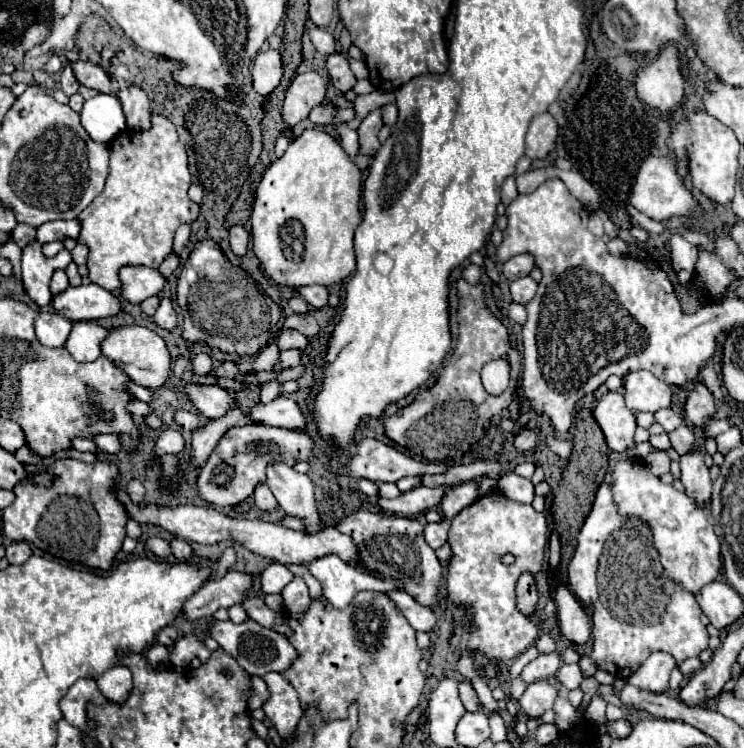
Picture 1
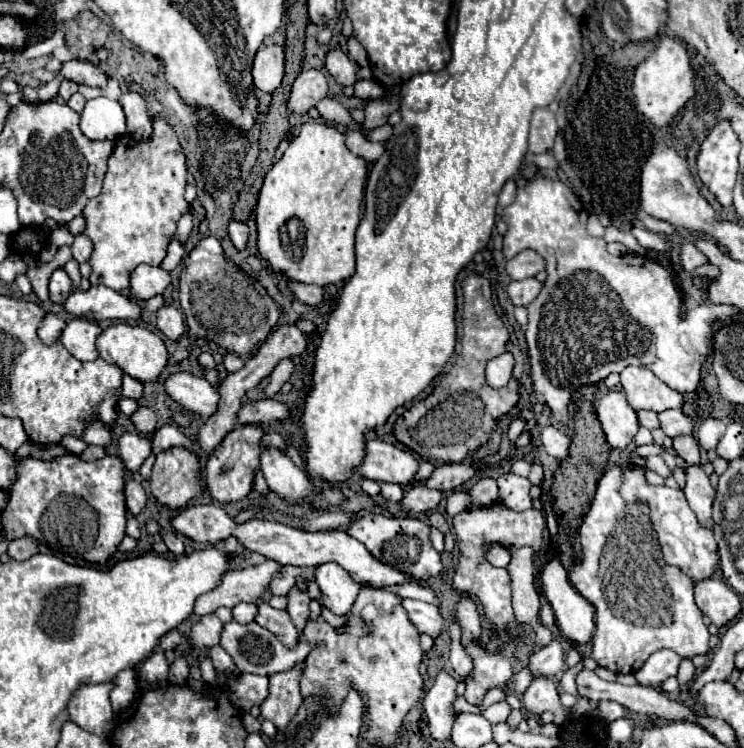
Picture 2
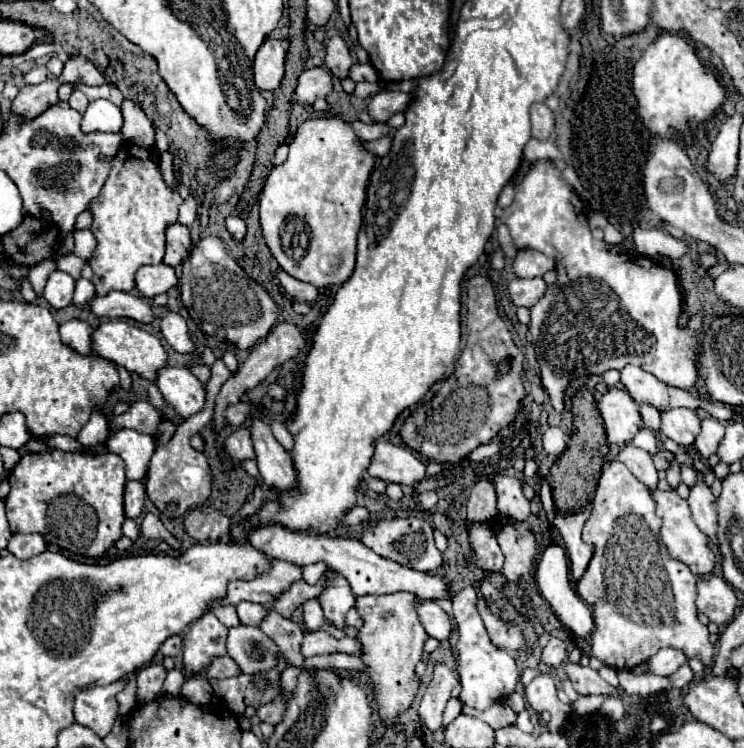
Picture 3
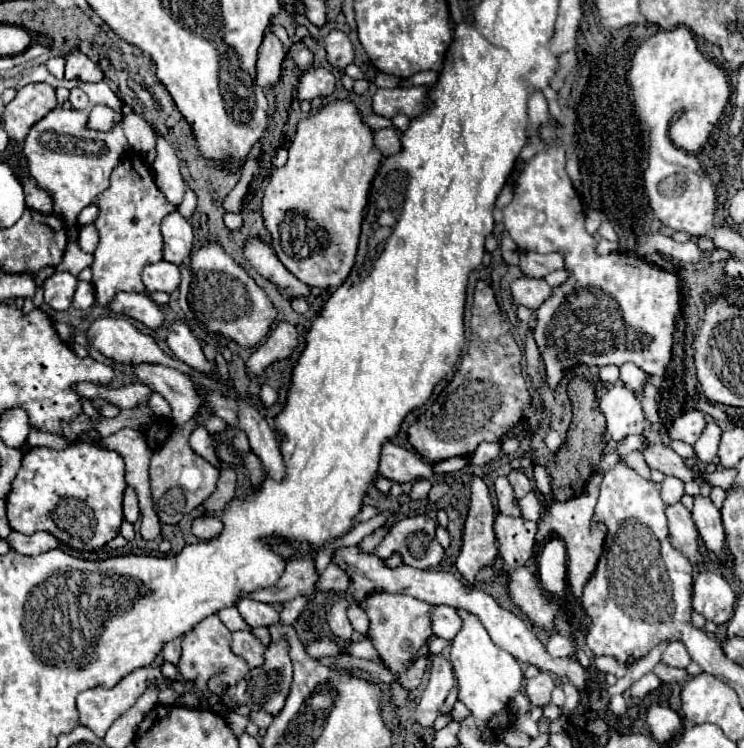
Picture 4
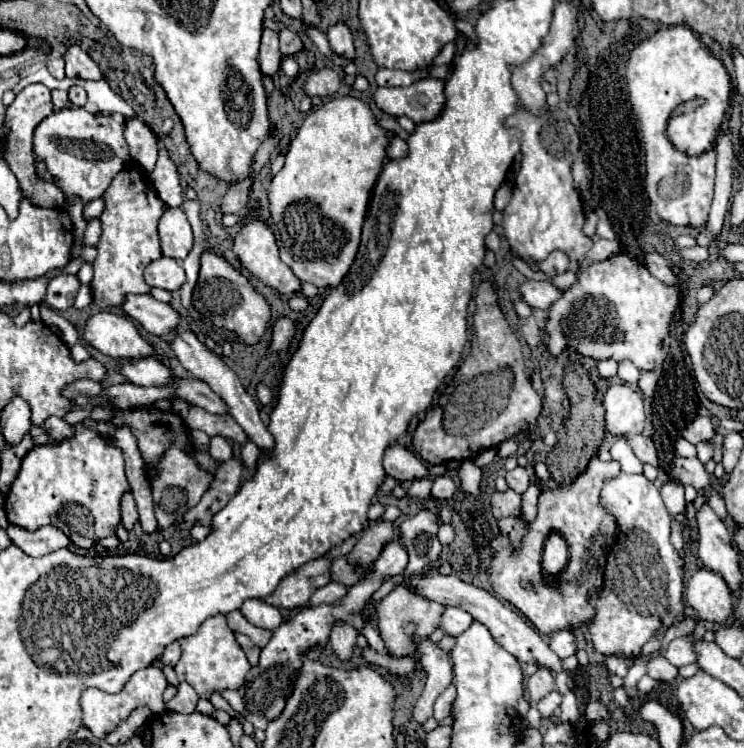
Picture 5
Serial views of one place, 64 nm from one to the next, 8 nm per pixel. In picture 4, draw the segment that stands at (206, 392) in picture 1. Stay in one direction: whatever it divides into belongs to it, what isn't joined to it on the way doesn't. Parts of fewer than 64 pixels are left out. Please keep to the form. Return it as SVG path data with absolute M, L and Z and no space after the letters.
M144 362L134 366L134 376L168 400L174 424L188 422L202 404L198 400L196 384L184 372Z

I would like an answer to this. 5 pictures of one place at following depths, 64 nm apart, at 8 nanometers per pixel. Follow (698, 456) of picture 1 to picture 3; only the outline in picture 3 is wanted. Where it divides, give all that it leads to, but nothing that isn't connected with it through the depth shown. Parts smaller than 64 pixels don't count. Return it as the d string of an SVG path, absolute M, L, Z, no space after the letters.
M698 480L694 488L690 488L690 498L688 498L692 516L696 526L710 538L718 538L718 510L716 510L716 498L712 496L710 488Z

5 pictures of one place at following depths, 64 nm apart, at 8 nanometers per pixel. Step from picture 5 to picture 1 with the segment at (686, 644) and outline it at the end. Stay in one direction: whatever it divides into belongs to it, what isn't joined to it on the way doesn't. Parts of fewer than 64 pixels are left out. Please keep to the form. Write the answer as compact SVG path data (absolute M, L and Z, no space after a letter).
M654 652L650 658L628 678L630 684L652 692L668 690L670 672L676 668L676 660L668 652Z

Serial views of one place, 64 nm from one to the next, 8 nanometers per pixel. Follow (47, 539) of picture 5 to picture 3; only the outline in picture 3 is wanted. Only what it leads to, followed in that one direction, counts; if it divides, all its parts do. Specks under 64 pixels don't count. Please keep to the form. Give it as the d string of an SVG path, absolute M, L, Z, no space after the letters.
M12 534L8 550L18 558L30 558L48 548L48 542L42 534Z

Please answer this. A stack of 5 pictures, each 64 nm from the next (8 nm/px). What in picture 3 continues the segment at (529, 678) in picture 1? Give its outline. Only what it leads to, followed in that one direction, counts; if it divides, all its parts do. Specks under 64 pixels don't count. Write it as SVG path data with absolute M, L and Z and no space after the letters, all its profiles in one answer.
M550 638L548 644L542 650L542 662L548 668L556 668L562 662L568 660L568 650L566 650L566 642L560 638Z

